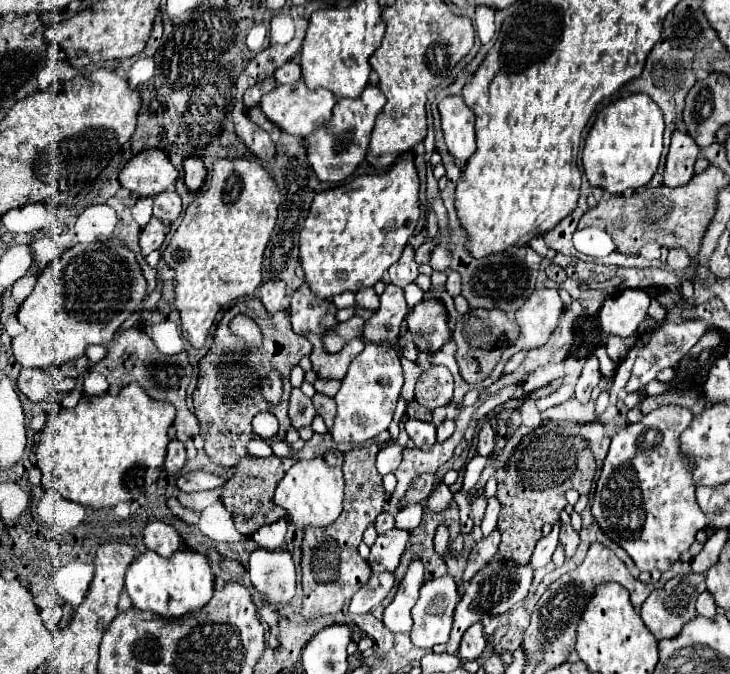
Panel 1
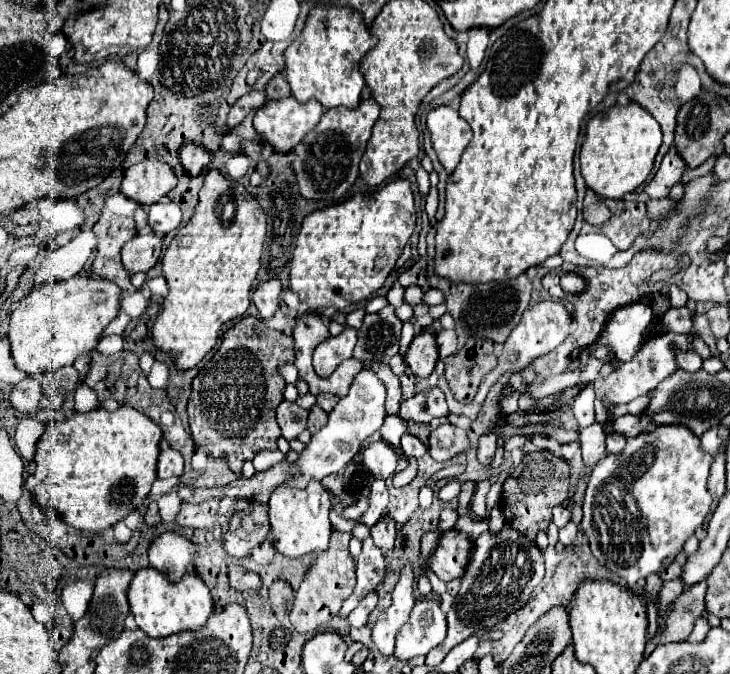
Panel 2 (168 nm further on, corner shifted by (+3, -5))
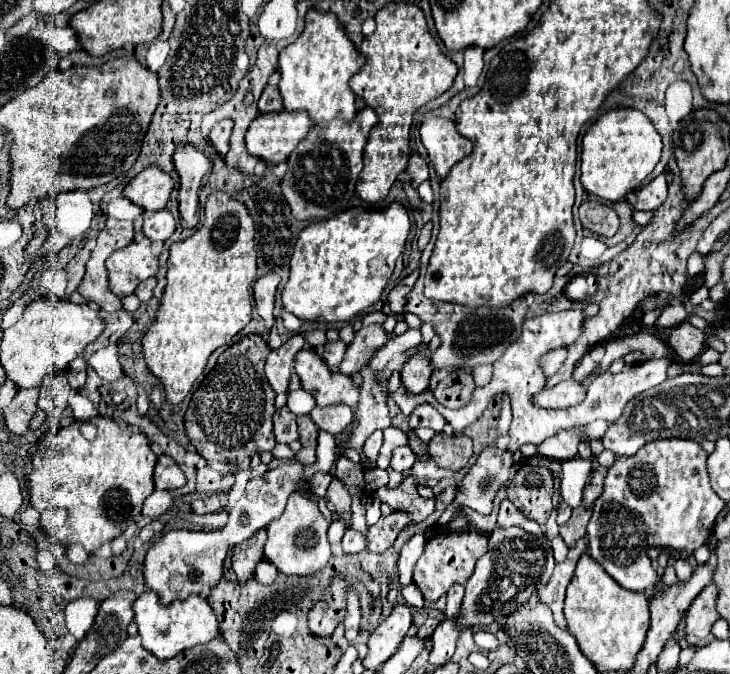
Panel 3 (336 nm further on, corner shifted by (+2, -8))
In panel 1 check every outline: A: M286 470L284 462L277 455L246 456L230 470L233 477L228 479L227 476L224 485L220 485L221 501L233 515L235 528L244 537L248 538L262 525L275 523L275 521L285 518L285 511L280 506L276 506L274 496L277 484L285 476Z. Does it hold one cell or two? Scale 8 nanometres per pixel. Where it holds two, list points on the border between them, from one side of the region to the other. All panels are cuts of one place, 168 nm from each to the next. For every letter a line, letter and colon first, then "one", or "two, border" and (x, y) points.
A: one

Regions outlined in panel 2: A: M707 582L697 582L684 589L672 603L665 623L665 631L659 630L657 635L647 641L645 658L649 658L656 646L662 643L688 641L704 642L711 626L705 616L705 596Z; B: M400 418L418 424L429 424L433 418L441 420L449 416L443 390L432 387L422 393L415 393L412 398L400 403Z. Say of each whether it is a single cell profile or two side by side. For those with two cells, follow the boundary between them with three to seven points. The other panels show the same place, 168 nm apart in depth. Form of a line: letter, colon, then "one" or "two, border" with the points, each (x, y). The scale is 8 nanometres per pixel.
A: two, border (704, 616), (694, 624), (687, 640)
B: one

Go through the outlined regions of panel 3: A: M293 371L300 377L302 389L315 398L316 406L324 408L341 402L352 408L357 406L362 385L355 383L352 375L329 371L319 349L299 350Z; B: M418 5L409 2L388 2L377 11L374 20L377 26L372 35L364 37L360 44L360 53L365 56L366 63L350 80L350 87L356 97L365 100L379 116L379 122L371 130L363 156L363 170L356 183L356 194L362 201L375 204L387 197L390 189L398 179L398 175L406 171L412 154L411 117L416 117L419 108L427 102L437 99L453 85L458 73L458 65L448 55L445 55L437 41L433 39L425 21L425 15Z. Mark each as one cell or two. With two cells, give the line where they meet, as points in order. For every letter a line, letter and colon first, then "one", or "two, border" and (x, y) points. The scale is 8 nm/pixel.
A: one
B: one

